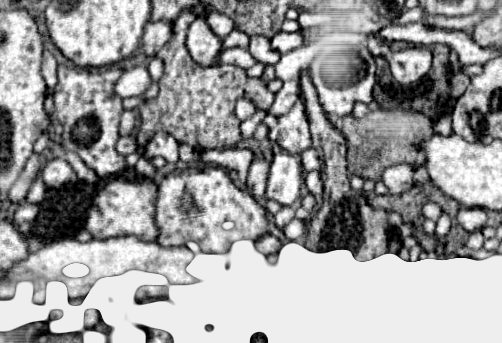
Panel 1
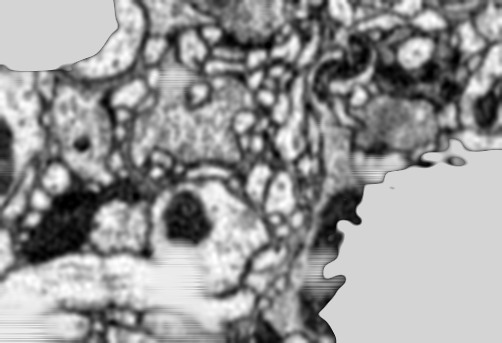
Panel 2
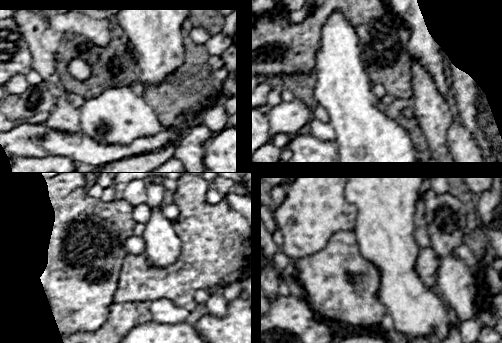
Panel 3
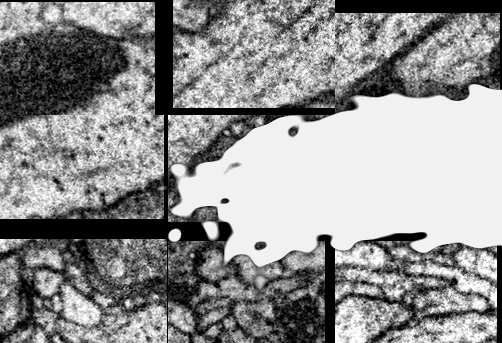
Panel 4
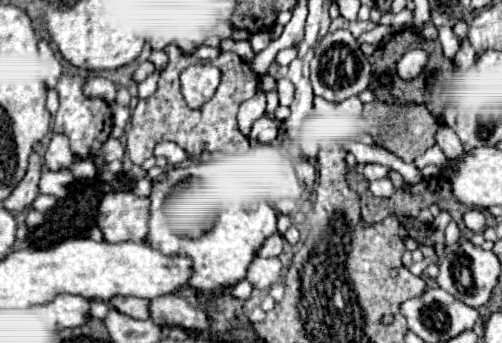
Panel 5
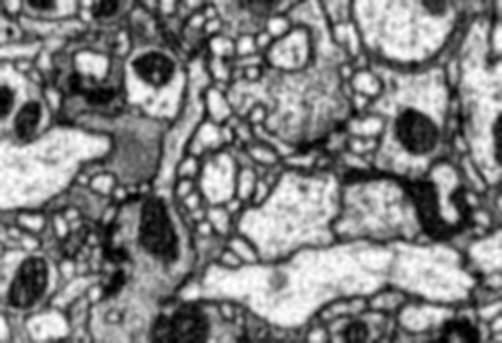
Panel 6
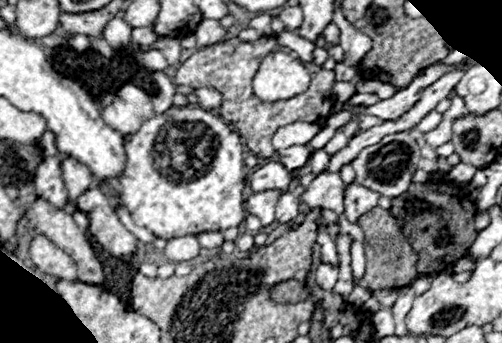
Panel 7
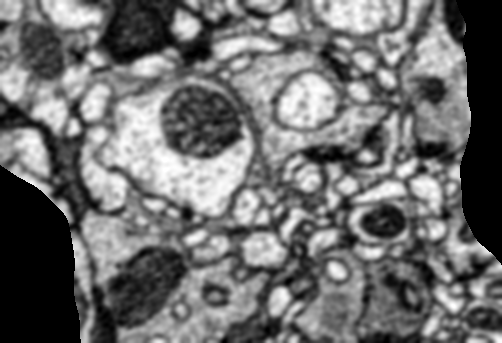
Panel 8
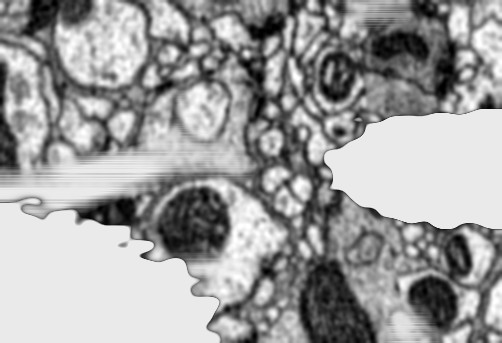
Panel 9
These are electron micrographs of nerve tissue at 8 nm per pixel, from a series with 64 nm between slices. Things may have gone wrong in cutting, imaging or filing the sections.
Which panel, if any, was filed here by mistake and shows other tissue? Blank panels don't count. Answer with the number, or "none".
4

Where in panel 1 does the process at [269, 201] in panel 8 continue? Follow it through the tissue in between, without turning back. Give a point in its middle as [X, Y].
[257, 182]

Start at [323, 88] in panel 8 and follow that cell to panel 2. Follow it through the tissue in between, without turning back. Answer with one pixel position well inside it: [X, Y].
[197, 93]

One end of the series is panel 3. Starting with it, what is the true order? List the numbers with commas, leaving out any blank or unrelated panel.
3, 6, 1, 2, 5, 7, 9, 8

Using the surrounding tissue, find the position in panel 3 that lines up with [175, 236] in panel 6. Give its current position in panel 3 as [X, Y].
[286, 69]

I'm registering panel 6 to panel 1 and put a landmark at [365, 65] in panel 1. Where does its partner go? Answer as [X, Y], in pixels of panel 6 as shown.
[136, 65]

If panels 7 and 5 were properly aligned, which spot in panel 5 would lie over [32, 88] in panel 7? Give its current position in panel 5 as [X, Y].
[43, 279]

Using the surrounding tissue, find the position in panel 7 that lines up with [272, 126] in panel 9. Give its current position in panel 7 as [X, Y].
[310, 143]

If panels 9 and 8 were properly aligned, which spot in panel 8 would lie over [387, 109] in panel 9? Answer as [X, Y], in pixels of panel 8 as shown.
[328, 296]

